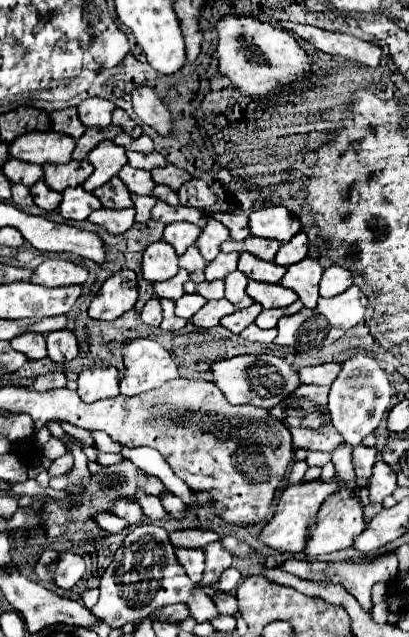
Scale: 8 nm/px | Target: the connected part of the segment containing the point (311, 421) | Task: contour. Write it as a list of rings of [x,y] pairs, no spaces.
[[[300,385],[292,397],[288,397],[284,403],[276,405],[270,413],[278,421],[282,421],[288,431],[292,433],[294,447],[310,449],[310,451],[328,451],[332,453],[336,447],[344,443],[342,435],[332,427],[330,413],[328,413],[328,391],[330,387],[318,387],[318,385]]]

